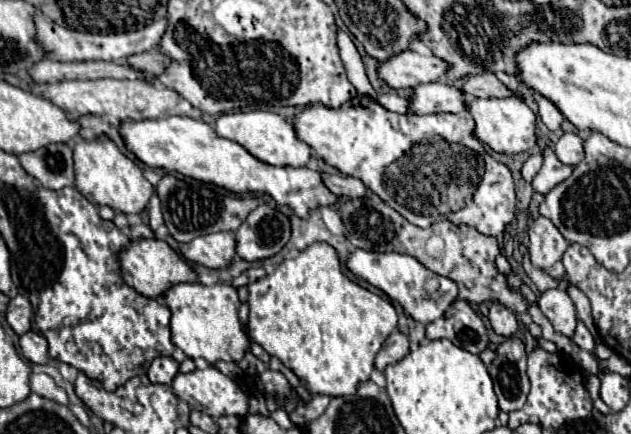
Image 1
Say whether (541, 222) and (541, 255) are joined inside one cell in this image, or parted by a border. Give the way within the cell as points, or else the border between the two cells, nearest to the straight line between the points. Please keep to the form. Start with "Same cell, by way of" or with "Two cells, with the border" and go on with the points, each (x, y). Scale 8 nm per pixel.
Same cell, by way of (532, 233), (539, 255)

